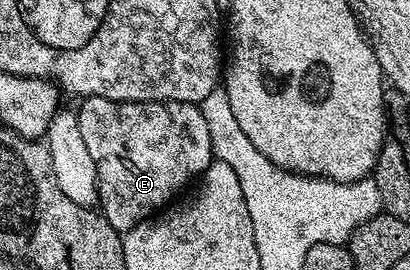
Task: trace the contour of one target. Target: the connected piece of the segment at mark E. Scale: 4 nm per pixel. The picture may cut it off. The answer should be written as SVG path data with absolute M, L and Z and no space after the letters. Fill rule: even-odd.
M86 96L80 104L81 108L76 109L77 121L87 154L91 154L91 162L95 162L99 211L117 232L130 232L139 222L162 211L188 180L196 181L215 159L207 121L196 104L170 100L123 102L98 96Z

